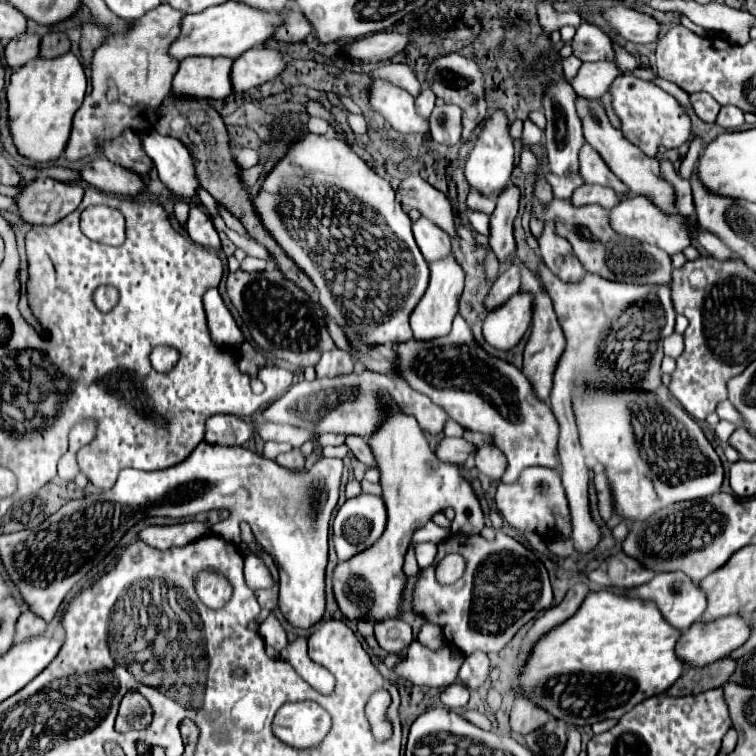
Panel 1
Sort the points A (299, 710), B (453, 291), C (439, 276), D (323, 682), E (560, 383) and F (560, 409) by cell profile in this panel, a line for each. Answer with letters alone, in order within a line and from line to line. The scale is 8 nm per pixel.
A
B C
D
E F

